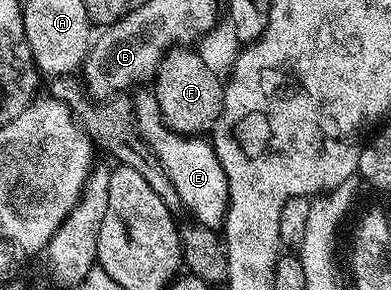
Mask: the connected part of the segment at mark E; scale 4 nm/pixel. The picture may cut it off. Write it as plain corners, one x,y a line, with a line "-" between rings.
148,88
135,91
132,98
132,117
140,139
152,149
166,176
170,176
170,184
174,184
174,192
178,192
184,210
192,210
193,216
196,217
193,219
199,225
219,231
223,227
228,207
228,185
226,172
222,172
222,164
214,152
211,141
204,136
179,134
166,126
162,120
162,112
158,108
156,95

